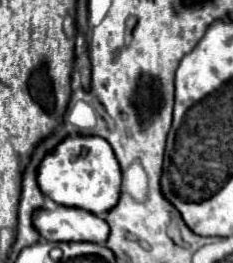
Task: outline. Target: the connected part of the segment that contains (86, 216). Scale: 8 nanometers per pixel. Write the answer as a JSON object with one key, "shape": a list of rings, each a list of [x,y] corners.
{"shape":[[[59,205],[57,209],[35,209],[33,227],[45,241],[91,241],[103,245],[107,241],[105,219],[77,207]]]}

